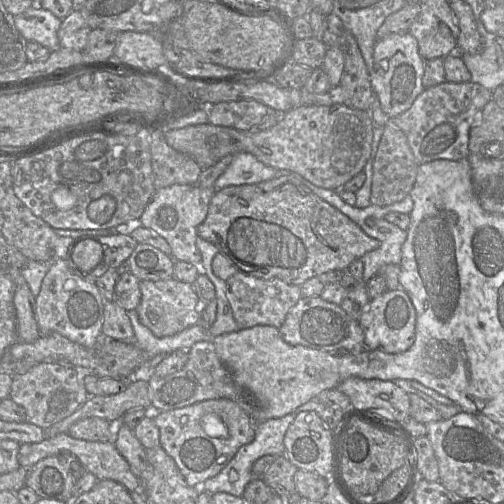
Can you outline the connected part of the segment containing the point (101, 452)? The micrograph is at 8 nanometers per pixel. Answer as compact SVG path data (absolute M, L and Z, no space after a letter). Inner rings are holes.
M68 433L59 434L53 438L45 438L37 443L20 444L18 450L18 464L30 468L38 461L58 453L71 453L82 463L86 471L92 473L98 480L112 480L123 485L130 493L139 491L140 481L132 473L129 464L117 451L110 441L86 441L71 437Z

